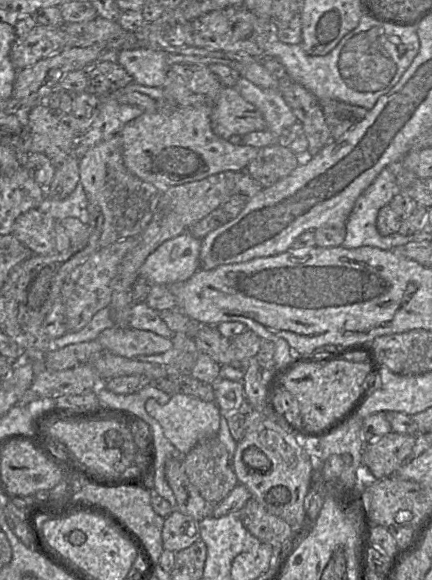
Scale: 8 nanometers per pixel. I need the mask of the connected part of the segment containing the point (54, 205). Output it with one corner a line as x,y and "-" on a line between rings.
78,183
75,189
65,199
54,200
45,196
37,209
50,215
56,221
61,221
67,217
75,217
82,223
88,224
89,213
87,206
88,199
84,188

